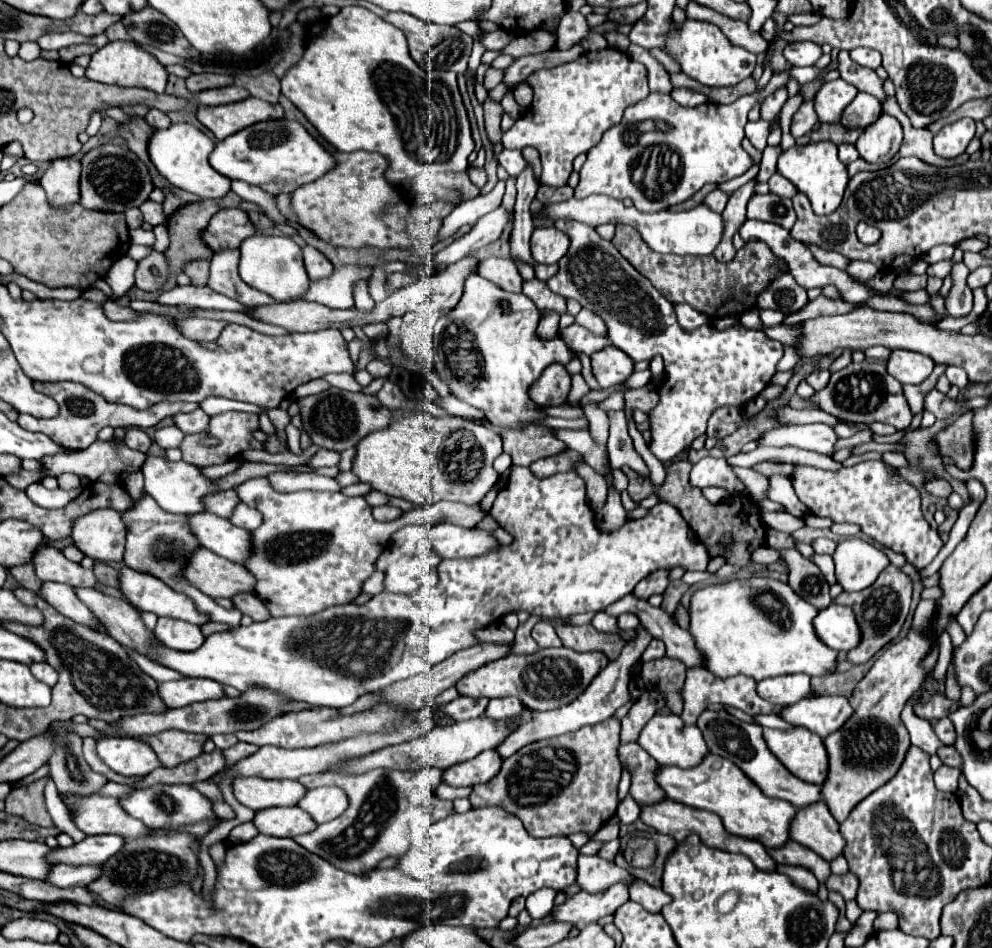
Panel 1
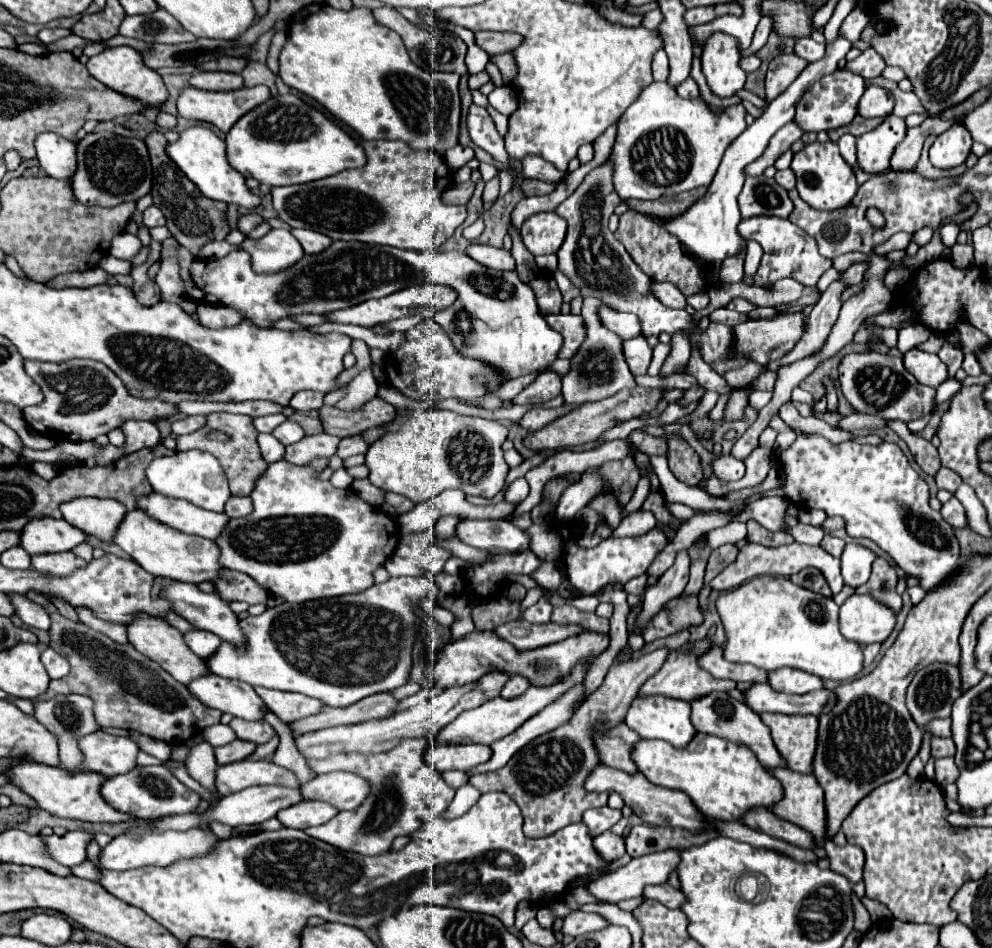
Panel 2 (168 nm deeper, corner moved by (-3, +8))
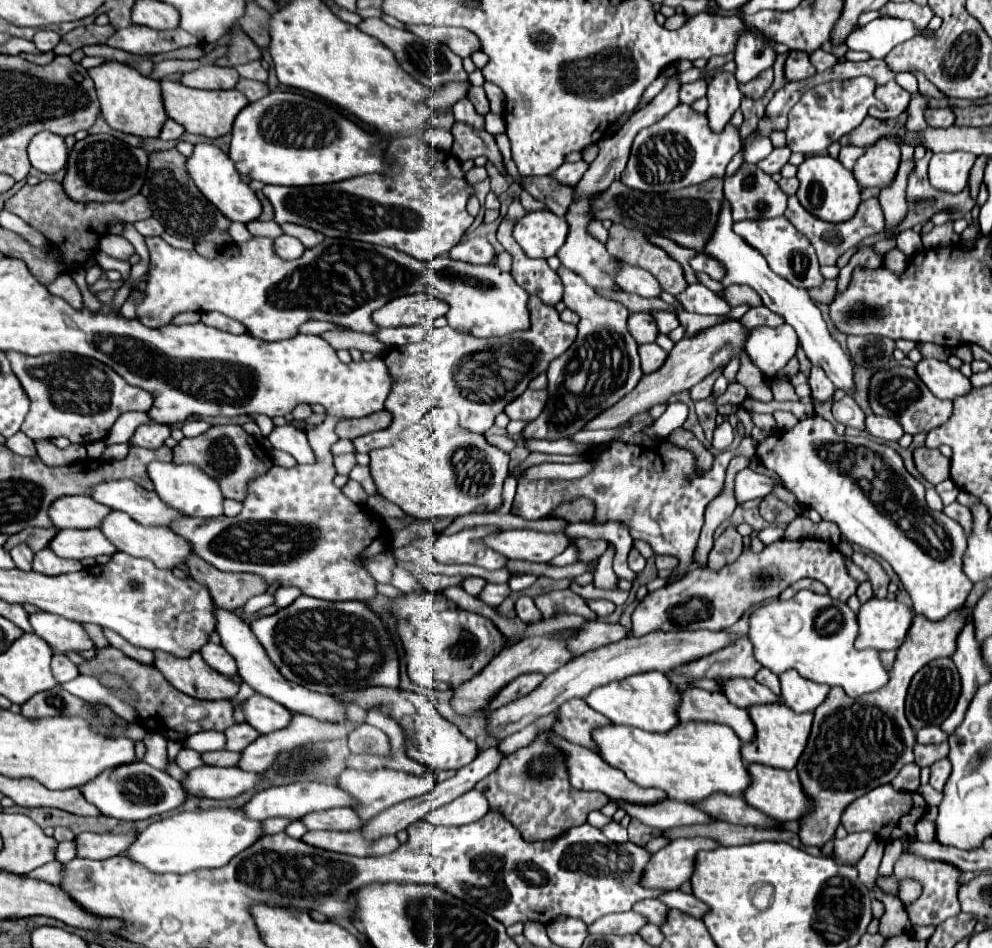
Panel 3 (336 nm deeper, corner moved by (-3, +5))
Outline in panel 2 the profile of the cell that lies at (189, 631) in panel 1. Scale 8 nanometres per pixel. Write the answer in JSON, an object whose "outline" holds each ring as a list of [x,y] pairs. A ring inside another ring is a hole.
{"outline":[[[188,630],[188,632],[184,632],[184,642],[200,658],[212,656],[216,652],[216,648],[220,646],[220,638],[212,632],[206,632],[206,630]]]}

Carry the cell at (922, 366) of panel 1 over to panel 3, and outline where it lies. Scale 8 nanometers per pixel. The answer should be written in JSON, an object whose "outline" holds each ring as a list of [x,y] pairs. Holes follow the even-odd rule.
{"outline":[[[922,359],[916,365],[916,373],[926,383],[926,387],[940,399],[954,401],[956,397],[968,395],[968,391],[972,391],[972,383],[968,377],[938,359]]]}

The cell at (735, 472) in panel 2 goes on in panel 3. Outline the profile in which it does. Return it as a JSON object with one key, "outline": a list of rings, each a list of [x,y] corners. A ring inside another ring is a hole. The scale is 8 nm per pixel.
{"outline":[[[742,469],[736,475],[736,499],[738,499],[738,503],[762,499],[762,497],[770,495],[776,485],[782,485],[780,479],[772,479],[768,475],[760,475],[750,469]]]}

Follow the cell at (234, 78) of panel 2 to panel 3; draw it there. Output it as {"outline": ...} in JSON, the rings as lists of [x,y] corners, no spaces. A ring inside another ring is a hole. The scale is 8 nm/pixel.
{"outline":[[[200,65],[194,71],[182,75],[180,83],[194,89],[232,89],[238,83],[240,75],[232,67],[218,65]]]}

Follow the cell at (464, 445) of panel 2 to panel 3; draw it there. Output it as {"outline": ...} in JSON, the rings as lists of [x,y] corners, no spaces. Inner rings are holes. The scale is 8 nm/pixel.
{"outline":[[[430,409],[422,421],[404,429],[394,445],[370,453],[378,493],[414,519],[438,521],[468,513],[492,513],[502,507],[502,483],[508,477],[508,453],[486,443],[484,435],[460,431],[456,411]]]}

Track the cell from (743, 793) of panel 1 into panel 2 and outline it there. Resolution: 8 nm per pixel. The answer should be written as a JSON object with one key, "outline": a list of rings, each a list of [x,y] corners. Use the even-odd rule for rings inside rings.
{"outline":[[[700,732],[684,750],[662,740],[640,740],[634,746],[632,760],[652,784],[682,790],[712,820],[742,820],[752,808],[772,810],[772,804],[784,796],[782,784],[756,762],[748,748]]]}

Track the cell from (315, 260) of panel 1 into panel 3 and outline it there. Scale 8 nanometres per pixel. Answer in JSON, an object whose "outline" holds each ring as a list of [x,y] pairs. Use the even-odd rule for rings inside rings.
{"outline":[[[284,223],[282,231],[300,239],[304,243],[304,247],[308,247],[308,249],[324,241],[324,235],[320,235],[318,231],[312,231],[310,227],[300,227],[300,225],[294,225],[294,223]]]}

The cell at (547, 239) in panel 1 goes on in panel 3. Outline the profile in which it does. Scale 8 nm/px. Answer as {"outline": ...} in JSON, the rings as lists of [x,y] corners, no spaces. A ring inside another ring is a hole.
{"outline":[[[552,211],[526,213],[512,231],[516,243],[530,257],[548,259],[558,253],[568,235],[568,223],[564,217],[552,215]]]}

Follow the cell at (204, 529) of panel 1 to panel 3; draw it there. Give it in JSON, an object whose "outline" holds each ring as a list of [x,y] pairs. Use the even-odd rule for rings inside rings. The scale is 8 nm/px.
{"outline":[[[120,479],[120,481],[108,481],[92,487],[90,497],[96,503],[102,503],[110,509],[128,513],[134,521],[142,525],[162,525],[168,527],[168,523],[176,517],[182,517],[178,511],[164,507],[156,491],[146,491],[140,485]]]}

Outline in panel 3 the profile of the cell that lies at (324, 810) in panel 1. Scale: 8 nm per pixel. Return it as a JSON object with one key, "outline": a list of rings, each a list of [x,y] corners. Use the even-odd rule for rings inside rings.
{"outline":[[[348,769],[340,775],[338,785],[348,791],[352,797],[358,799],[358,807],[354,809],[362,821],[372,819],[372,815],[378,815],[384,807],[396,805],[404,799],[412,799],[418,795],[424,795],[426,791],[432,791],[432,787],[436,785],[436,775],[432,769],[428,769],[426,775],[408,775],[404,771],[392,771],[392,769],[380,769],[380,771],[356,771],[356,769]]]}

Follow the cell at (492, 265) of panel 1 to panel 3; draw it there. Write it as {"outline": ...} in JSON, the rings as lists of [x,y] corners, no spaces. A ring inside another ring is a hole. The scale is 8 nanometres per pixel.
{"outline":[[[472,237],[466,239],[462,243],[458,243],[456,247],[450,249],[448,253],[452,259],[456,261],[466,261],[466,263],[492,263],[496,253],[492,249],[492,245],[484,239],[484,237]]]}

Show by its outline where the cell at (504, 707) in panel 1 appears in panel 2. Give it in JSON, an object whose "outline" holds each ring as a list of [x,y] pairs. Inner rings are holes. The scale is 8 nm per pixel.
{"outline":[[[514,676],[514,678],[510,678],[510,680],[506,682],[506,686],[502,688],[500,696],[502,696],[502,698],[516,698],[516,696],[522,696],[528,688],[530,688],[530,682],[528,682],[526,678]]]}

